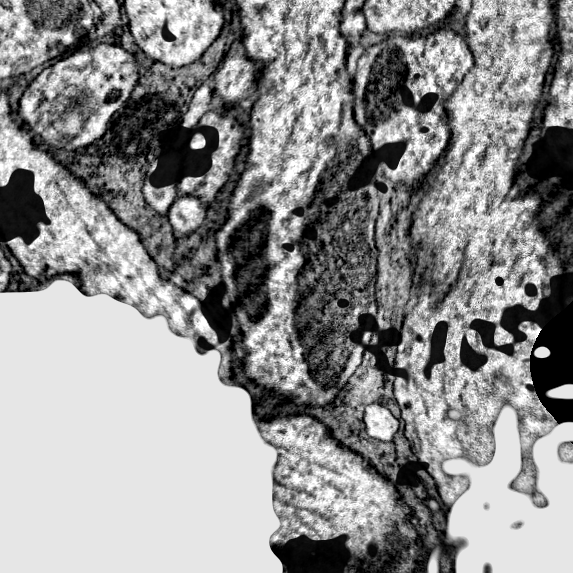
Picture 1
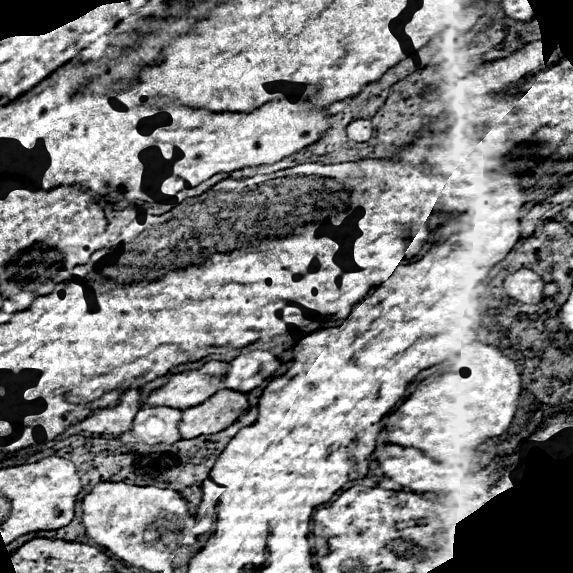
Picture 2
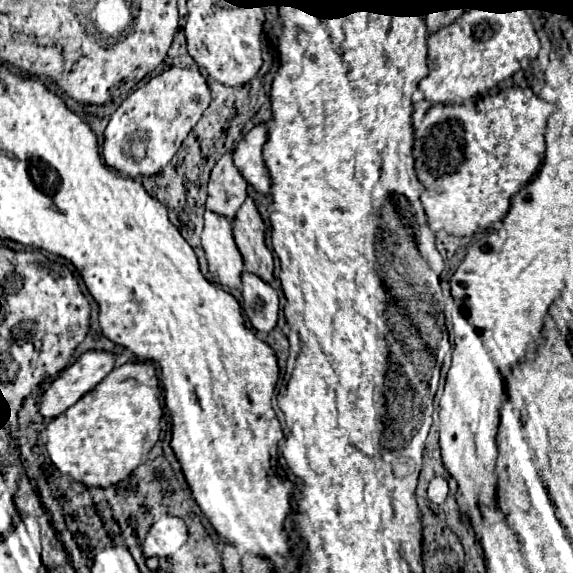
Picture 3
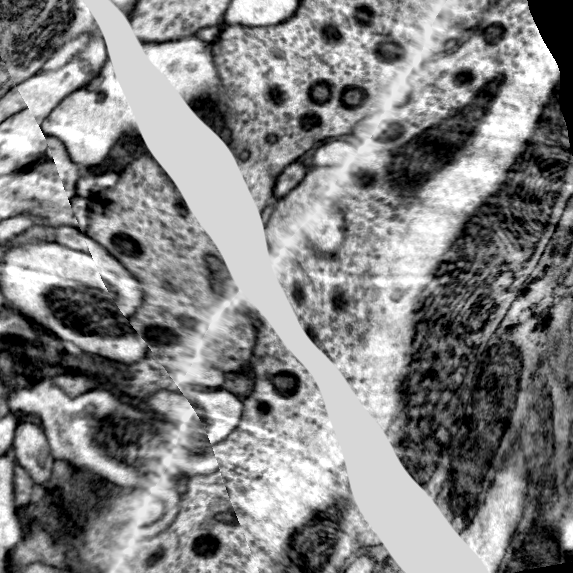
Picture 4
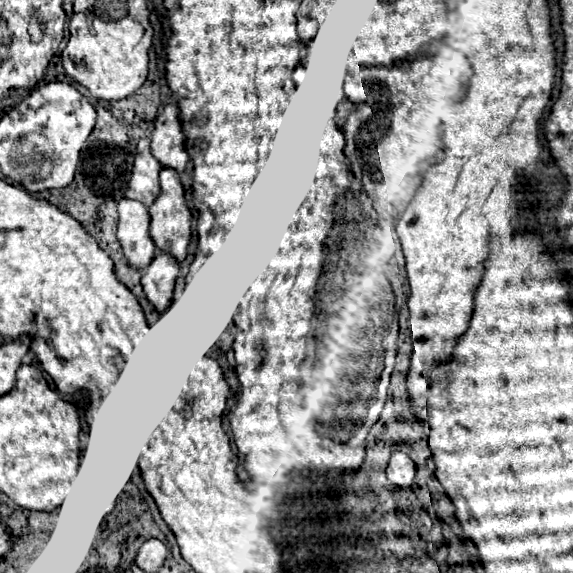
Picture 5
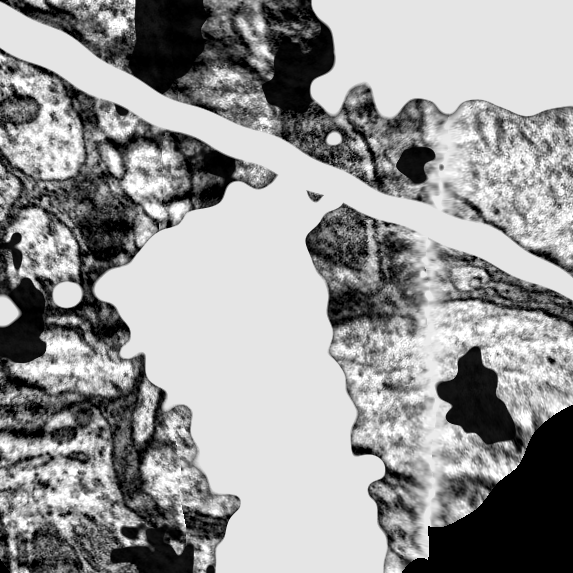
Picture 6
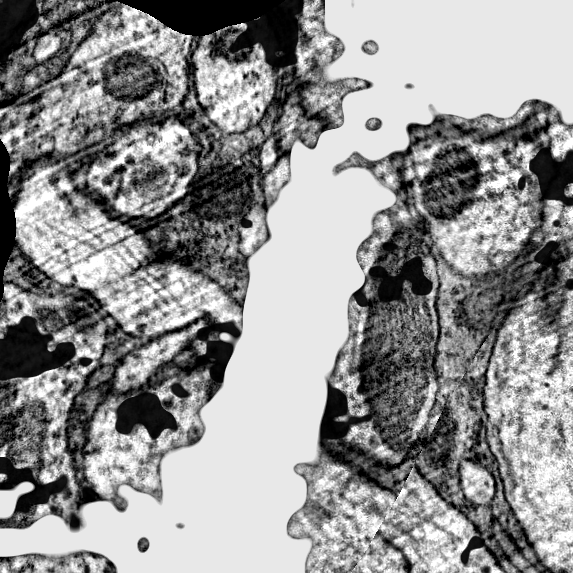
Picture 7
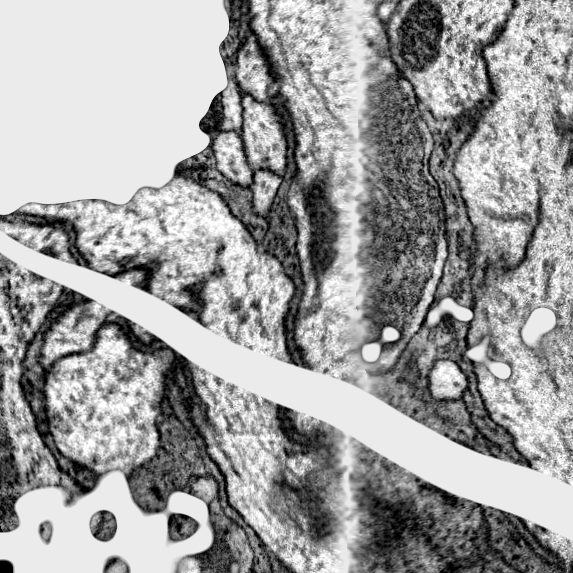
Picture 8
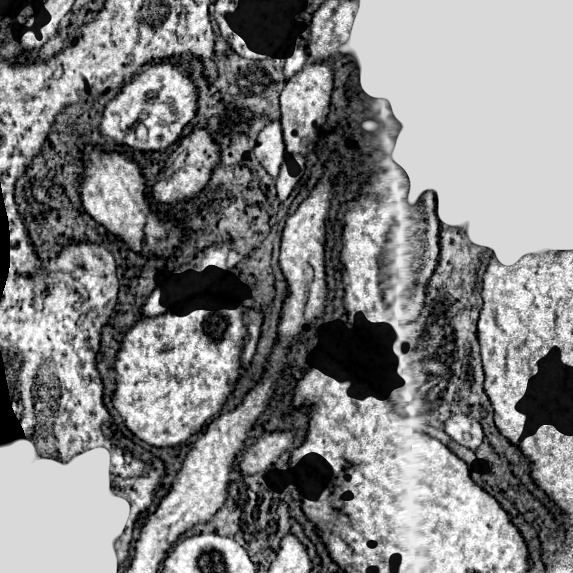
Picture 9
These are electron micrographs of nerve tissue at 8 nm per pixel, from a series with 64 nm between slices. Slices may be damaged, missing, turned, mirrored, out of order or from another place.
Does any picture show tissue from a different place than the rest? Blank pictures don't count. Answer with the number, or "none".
4

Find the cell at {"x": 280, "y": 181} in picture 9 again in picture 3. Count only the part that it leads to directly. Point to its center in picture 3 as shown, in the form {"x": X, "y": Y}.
{"x": 261, "y": 297}

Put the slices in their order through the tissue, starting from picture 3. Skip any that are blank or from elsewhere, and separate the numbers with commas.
3, 2, 5, 8, 1, 7, 6, 9

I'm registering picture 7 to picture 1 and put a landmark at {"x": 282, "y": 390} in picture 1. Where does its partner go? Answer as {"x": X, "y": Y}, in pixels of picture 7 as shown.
{"x": 354, "y": 463}

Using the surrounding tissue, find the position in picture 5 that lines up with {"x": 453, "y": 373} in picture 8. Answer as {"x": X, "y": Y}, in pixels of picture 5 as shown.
{"x": 407, "y": 462}

